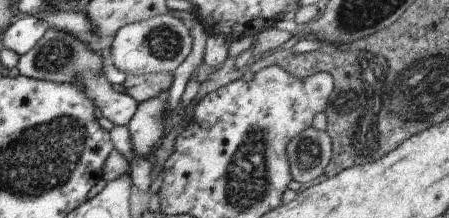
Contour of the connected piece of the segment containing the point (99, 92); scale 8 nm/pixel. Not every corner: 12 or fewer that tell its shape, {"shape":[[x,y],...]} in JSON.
{"shape":[[46,28],[18,74],[81,83],[114,125],[137,103],[101,76],[106,62],[71,35]]}

